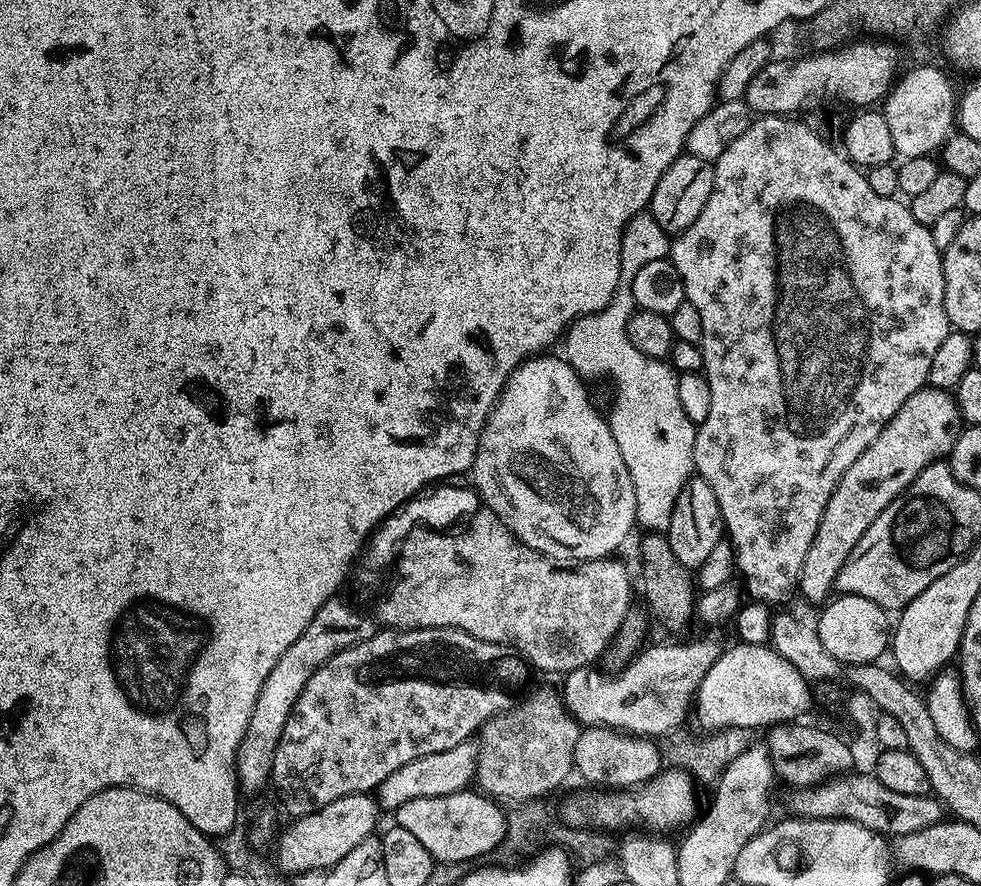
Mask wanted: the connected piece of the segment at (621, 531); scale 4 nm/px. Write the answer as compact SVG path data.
M541 354L524 361L515 368L504 391L500 393L499 400L492 407L488 415L486 426L480 435L476 457L470 469L471 483L476 492L479 493L481 501L493 512L498 514L500 521L509 528L514 535L526 546L534 551L551 558L556 562L583 562L585 560L603 560L611 557L612 552L628 535L636 524L636 503L634 502L634 482L630 482L630 470L626 470L626 462L622 462L622 450L618 450L618 442L614 442L612 427L608 424L605 413L600 413L592 405L592 396L588 393L585 377L579 376L575 370L568 365L568 361L559 355Z

